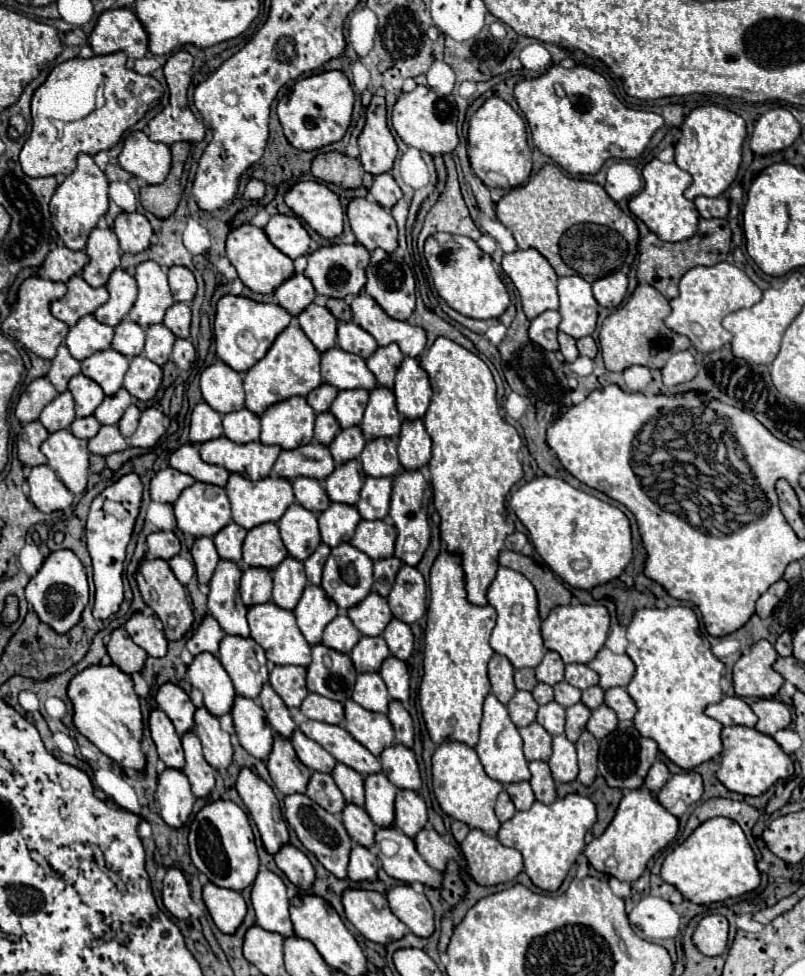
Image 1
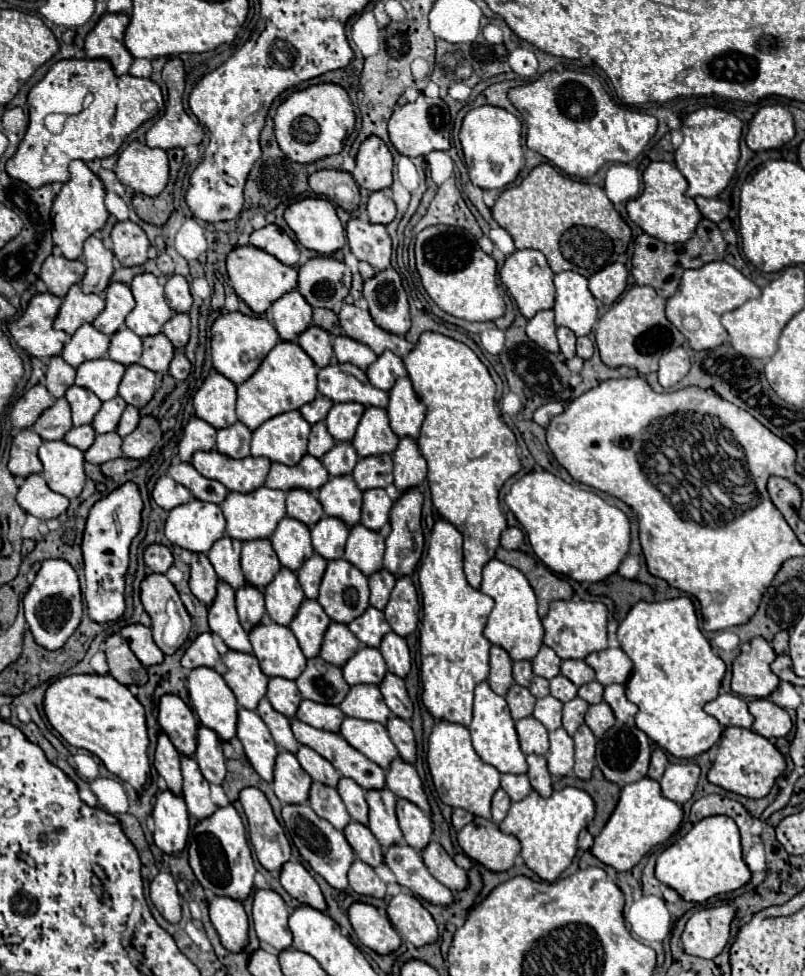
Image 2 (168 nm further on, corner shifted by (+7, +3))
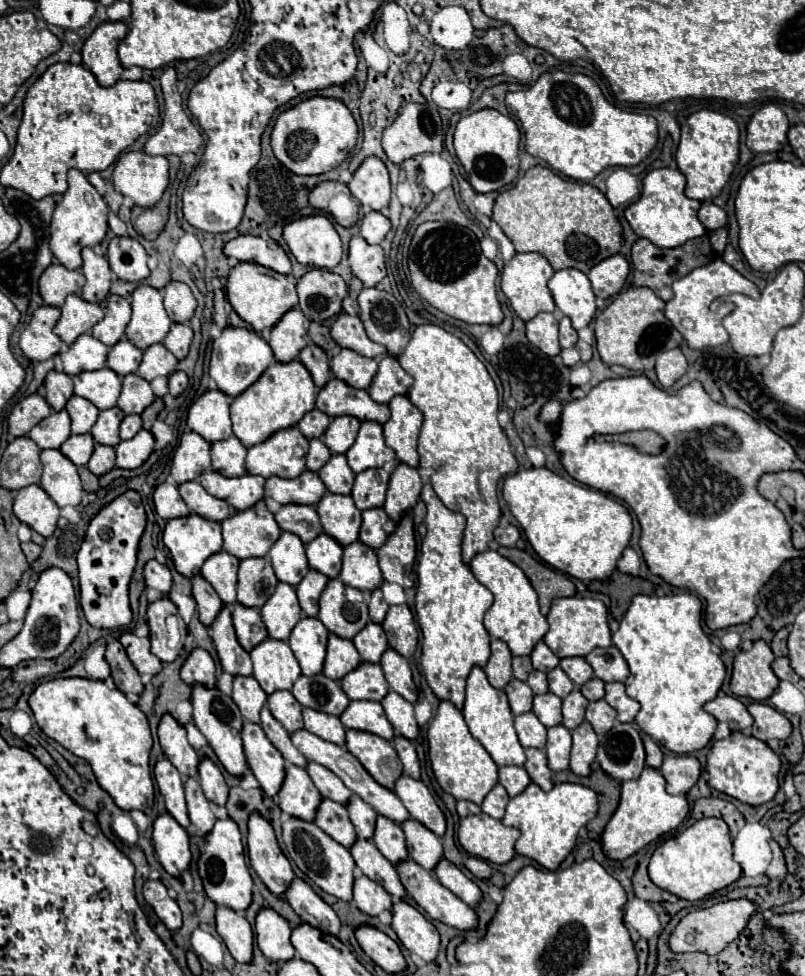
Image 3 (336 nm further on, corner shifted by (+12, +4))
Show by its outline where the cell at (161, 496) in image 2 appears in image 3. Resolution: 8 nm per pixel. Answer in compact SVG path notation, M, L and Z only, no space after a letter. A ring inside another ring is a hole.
M162 483L156 487L154 507L156 507L156 513L166 521L190 515L190 507L184 503L184 499L180 497L178 487L174 483Z

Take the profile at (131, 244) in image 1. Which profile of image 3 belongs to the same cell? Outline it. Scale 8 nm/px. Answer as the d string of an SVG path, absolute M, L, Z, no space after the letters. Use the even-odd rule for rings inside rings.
M114 237L108 247L108 263L110 269L122 281L142 281L150 275L146 265L148 253L144 247L132 237Z

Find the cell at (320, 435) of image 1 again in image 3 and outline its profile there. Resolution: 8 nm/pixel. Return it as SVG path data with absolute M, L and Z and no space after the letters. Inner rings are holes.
M312 439L310 441L310 451L306 455L306 469L318 473L326 465L326 461L330 459L330 455L332 453L328 451L328 447L320 439Z

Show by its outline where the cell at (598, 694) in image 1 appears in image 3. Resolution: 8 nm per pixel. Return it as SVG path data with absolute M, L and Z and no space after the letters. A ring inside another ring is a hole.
M592 677L588 683L584 683L584 687L580 687L580 691L588 701L598 701L604 697L604 681Z

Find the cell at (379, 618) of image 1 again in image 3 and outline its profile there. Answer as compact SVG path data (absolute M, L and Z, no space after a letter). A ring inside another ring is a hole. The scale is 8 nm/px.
M372 621L352 641L354 641L354 645L356 645L364 663L380 663L382 653L388 649L388 641L384 639L382 625L372 623Z

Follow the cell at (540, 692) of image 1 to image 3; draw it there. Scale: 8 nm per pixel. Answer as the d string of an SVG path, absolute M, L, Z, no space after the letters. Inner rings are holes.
M532 671L532 675L528 677L526 683L532 687L532 691L536 695L548 693L548 679L546 679L546 673L542 673L542 671Z

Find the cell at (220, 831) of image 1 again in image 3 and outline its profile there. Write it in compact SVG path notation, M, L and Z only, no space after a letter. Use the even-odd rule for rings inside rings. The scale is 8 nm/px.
M232 819L216 821L212 833L204 839L204 851L198 861L198 873L204 881L204 889L206 889L208 897L216 905L224 905L234 911L246 911L250 907L254 883L252 883L252 877L250 877L250 871L248 871L246 859L244 859L242 835L240 835L236 823L232 823Z

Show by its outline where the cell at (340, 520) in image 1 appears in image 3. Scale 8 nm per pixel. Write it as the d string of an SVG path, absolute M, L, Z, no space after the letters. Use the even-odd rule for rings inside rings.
M326 533L316 537L306 545L306 555L310 569L326 575L328 579L338 579L342 563L342 547Z

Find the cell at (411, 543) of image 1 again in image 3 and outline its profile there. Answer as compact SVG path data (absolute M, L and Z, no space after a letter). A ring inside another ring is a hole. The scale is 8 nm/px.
M408 513L396 525L396 531L386 539L386 543L376 551L376 557L384 581L398 583L404 589L410 589L414 585L412 567L416 559L416 539L414 539L412 517Z

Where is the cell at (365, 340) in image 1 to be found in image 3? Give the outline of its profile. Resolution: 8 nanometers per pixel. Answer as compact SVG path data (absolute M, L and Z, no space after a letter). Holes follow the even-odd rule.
M342 349L330 363L330 369L336 379L344 381L354 389L368 389L376 371L378 363L374 359L362 357L352 349Z

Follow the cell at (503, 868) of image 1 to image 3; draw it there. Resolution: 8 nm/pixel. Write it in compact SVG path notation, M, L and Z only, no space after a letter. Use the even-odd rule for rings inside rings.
M468 815L460 821L458 841L474 857L488 863L508 863L514 857L514 843L520 837L516 827L506 827L490 815Z

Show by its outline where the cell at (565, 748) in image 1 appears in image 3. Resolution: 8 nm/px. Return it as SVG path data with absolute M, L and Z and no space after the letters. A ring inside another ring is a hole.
M556 725L548 729L548 767L552 771L564 771L570 765L570 749L572 749L572 735L564 725Z

